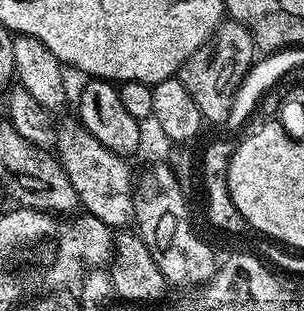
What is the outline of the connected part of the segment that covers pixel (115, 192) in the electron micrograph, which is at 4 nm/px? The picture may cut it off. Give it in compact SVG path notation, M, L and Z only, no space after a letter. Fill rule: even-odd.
M79 130L71 137L63 136L58 142L58 159L73 189L77 191L80 206L90 215L101 219L112 229L123 229L132 224L135 218L134 188L135 177L131 175L130 165L124 158L109 151L86 133ZM129 224L129 225L127 225Z

